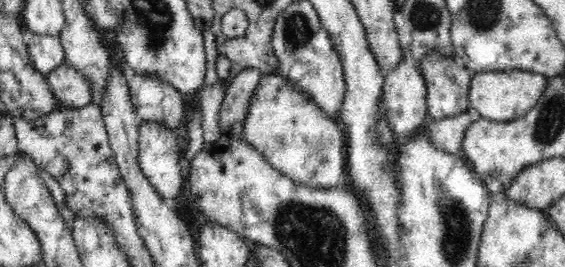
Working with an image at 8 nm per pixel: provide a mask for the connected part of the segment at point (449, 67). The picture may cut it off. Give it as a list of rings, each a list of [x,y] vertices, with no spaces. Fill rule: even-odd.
[[[428,51],[419,60],[427,88],[428,119],[444,120],[448,116],[458,116],[462,112],[468,112],[469,88],[473,73],[457,57],[444,55],[440,51]]]

